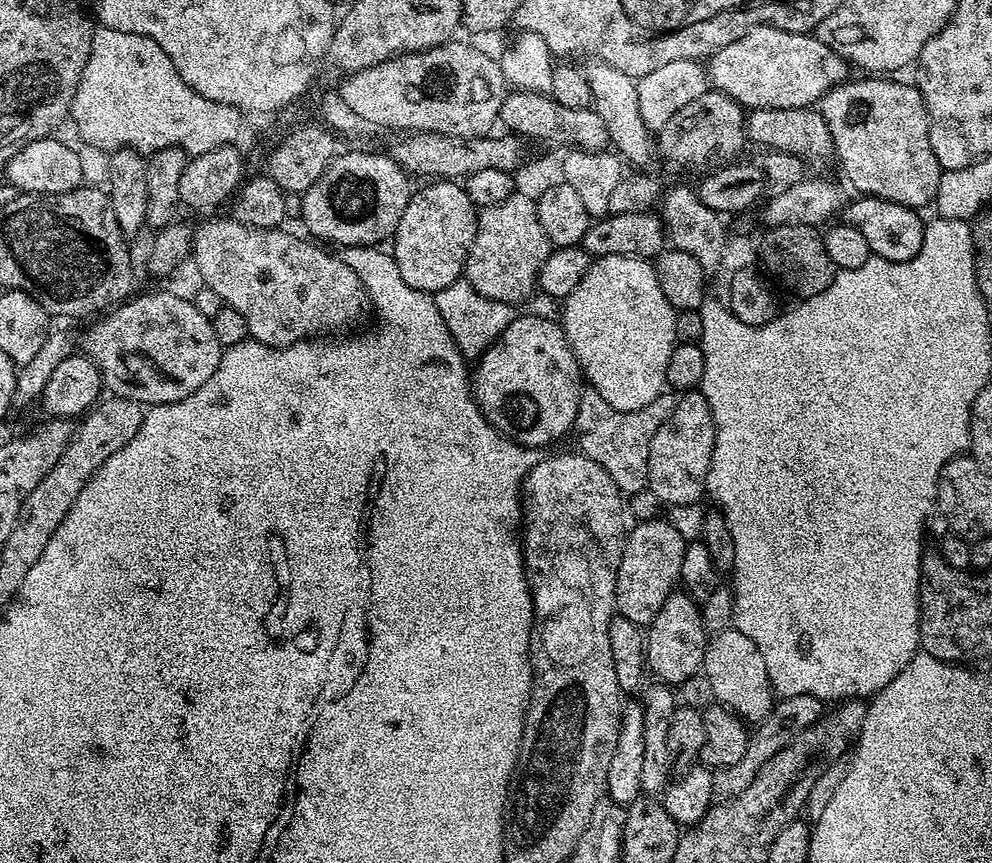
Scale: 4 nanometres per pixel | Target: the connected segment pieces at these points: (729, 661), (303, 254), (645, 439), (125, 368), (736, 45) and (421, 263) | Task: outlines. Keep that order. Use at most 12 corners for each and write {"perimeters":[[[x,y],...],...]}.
{"perimeters":[[[735,626],[709,639],[702,674],[741,720],[773,711],[758,646]],[[241,220],[195,229],[207,287],[271,348],[368,304],[347,259]],[[661,392],[642,413],[644,432],[584,432],[579,451],[621,493],[645,491],[650,438],[674,414]],[[146,292],[85,330],[111,395],[195,395],[224,347],[191,299]],[[752,28],[706,60],[748,110],[819,105],[848,61],[814,34]],[[437,179],[413,191],[390,251],[406,286],[463,277],[478,205]]]}

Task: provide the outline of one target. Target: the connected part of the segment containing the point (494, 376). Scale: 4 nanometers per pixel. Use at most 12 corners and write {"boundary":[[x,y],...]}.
{"boundary":[[517,315],[475,361],[484,419],[543,450],[576,424],[563,327]]}

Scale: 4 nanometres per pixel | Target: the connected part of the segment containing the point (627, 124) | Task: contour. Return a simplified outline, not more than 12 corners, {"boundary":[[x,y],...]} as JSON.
{"boundary":[[604,61],[584,73],[609,143],[645,167],[654,140],[636,80]]}

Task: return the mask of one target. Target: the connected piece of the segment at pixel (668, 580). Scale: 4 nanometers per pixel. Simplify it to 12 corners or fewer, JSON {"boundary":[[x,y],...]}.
{"boundary":[[667,519],[627,533],[616,612],[641,626],[677,587],[686,543]]}

